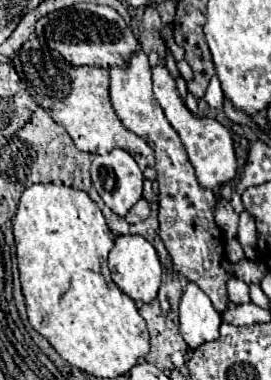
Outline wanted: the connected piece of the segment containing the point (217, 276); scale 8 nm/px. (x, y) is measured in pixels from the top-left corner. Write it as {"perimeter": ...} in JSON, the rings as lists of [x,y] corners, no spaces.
{"perimeter":[[[137,52],[127,68],[111,68],[111,102],[121,118],[123,126],[137,136],[141,136],[155,152],[157,162],[157,182],[159,182],[159,236],[169,250],[173,270],[183,274],[189,282],[197,284],[213,302],[219,314],[227,310],[227,280],[233,278],[231,272],[223,268],[225,252],[223,252],[223,234],[213,220],[215,212],[215,192],[199,186],[195,170],[187,160],[185,148],[177,132],[165,120],[161,106],[157,104],[151,92],[151,68],[145,52]]]}

